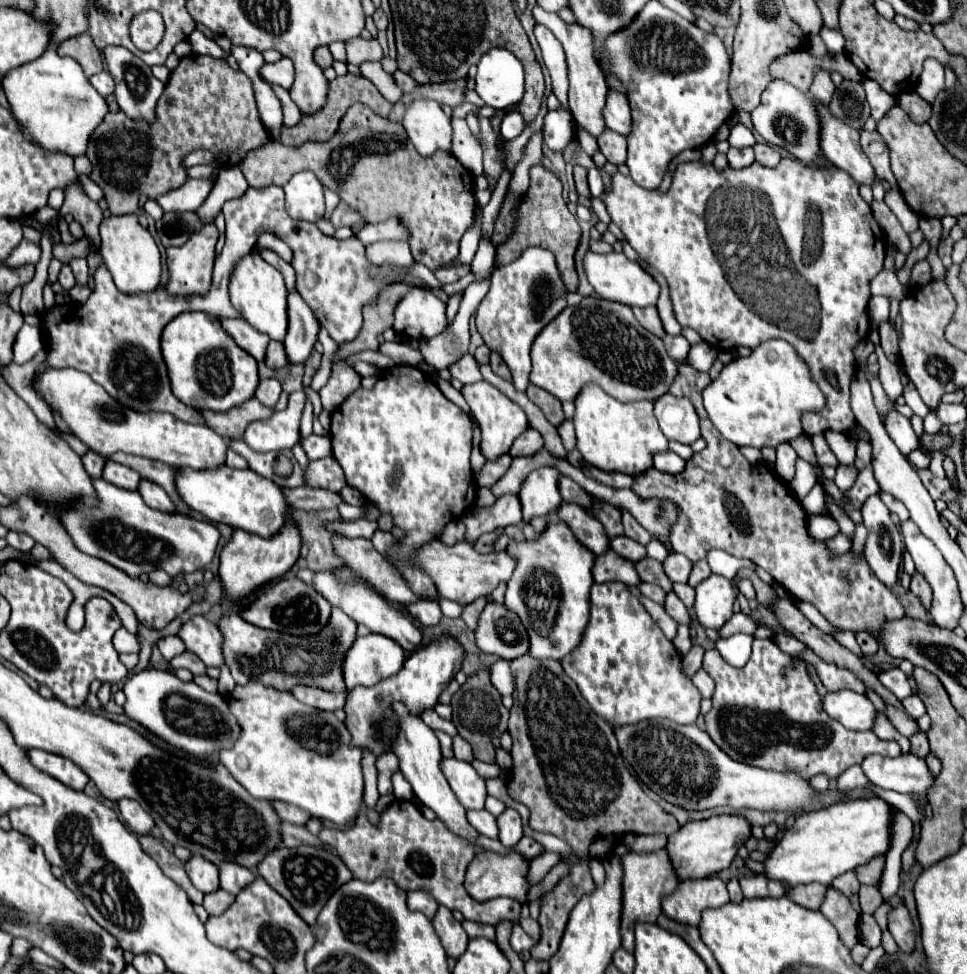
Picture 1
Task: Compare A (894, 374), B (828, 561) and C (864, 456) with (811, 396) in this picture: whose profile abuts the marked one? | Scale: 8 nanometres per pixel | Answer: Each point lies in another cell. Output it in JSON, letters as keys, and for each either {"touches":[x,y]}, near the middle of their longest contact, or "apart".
{"A":"apart","B":{"touches":[712,421]},"C":"apart"}

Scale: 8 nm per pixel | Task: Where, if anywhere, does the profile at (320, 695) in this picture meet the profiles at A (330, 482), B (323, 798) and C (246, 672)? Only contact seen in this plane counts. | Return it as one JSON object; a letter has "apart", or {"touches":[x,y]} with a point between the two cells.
{"A":"apart","B":{"touches":[308,704]},"C":{"touches":[317,687]}}

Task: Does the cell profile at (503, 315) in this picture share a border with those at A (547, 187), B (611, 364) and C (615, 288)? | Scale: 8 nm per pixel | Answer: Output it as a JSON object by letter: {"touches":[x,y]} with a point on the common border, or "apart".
{"A":{"touches":[548,250]},"B":{"touches":[534,341]},"C":"apart"}

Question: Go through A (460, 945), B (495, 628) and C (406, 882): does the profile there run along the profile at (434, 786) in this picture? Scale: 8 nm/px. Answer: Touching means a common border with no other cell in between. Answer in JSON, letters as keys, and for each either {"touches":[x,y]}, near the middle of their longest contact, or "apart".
{"A":"apart","B":"apart","C":{"touches":[457,834]}}

